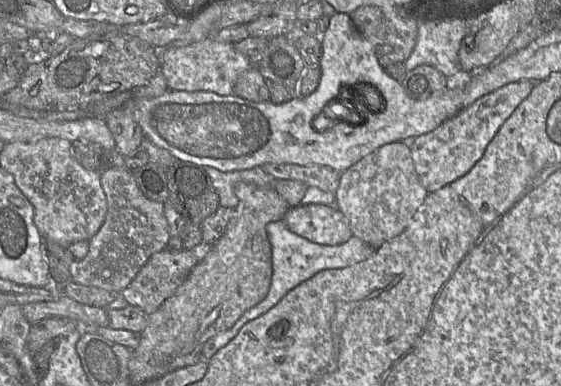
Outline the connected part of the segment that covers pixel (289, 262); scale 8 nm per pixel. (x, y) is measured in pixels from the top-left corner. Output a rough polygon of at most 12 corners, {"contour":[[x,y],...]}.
{"contour":[[269,222],[269,291],[229,329],[204,343],[206,361],[245,323],[322,270],[344,268],[376,250],[354,235],[330,246]]}

